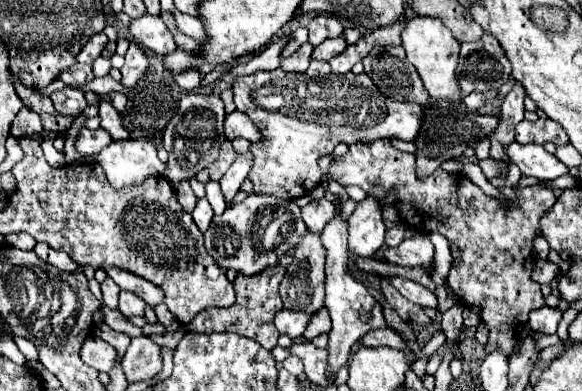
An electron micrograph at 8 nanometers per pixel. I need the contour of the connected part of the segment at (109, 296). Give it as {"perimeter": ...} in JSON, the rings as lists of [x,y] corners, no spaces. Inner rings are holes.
{"perimeter":[[[107,277],[101,283],[101,293],[103,293],[103,303],[111,309],[117,309],[117,297],[119,297],[119,289],[117,285],[111,281],[111,277]]]}

